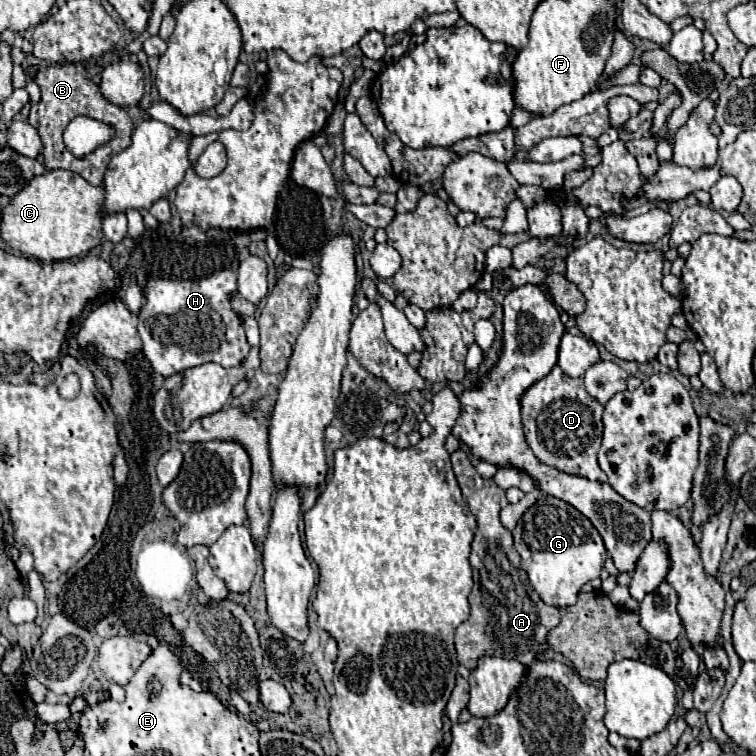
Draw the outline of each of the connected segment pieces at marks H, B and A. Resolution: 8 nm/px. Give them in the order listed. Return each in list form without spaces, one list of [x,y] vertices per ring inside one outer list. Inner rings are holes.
[[[213,272],[201,280],[147,278],[147,304],[139,314],[139,336],[143,340],[143,354],[153,370],[167,378],[205,362],[215,362],[223,368],[239,366],[251,346],[247,344],[241,318],[231,308],[231,292],[235,290],[235,272]]]
[[[53,64],[49,66],[47,70],[39,72],[37,74],[37,84],[41,88],[41,102],[37,104],[31,104],[31,112],[29,112],[29,124],[33,128],[37,128],[37,132],[41,134],[41,140],[43,140],[43,162],[45,162],[45,168],[47,170],[53,170],[53,168],[65,168],[65,170],[71,170],[71,172],[77,172],[81,174],[87,182],[95,184],[95,186],[101,186],[103,182],[103,174],[105,174],[105,168],[109,164],[109,158],[111,154],[117,154],[121,150],[125,150],[129,144],[131,144],[131,132],[133,132],[133,124],[127,116],[127,112],[123,112],[119,106],[115,104],[109,104],[101,92],[99,92],[99,86],[93,84],[91,80],[85,78],[85,68],[79,66],[79,64]],[[77,114],[87,114],[95,120],[103,120],[103,122],[109,122],[115,126],[117,130],[117,136],[97,148],[93,154],[89,154],[87,158],[75,158],[71,152],[65,150],[65,144],[63,144],[63,130],[65,130],[65,124],[69,124],[69,120],[73,120]]]
[[[465,450],[453,452],[451,464],[463,492],[463,500],[479,526],[471,544],[471,566],[477,584],[469,594],[469,620],[455,630],[457,660],[469,670],[477,668],[477,660],[481,656],[505,656],[529,666],[537,654],[547,650],[547,634],[559,624],[559,608],[547,606],[539,600],[529,580],[519,580],[521,558],[513,548],[511,532],[499,522],[499,510],[507,504],[505,490],[501,490],[493,480],[481,478]]]

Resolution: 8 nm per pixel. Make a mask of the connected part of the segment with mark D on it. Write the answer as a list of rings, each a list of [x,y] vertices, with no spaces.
[[[553,368],[545,378],[525,390],[521,398],[521,416],[529,448],[535,456],[561,472],[577,474],[589,480],[607,482],[605,472],[597,464],[597,450],[601,446],[603,406],[591,398],[583,386],[583,378],[569,378],[561,368]]]

